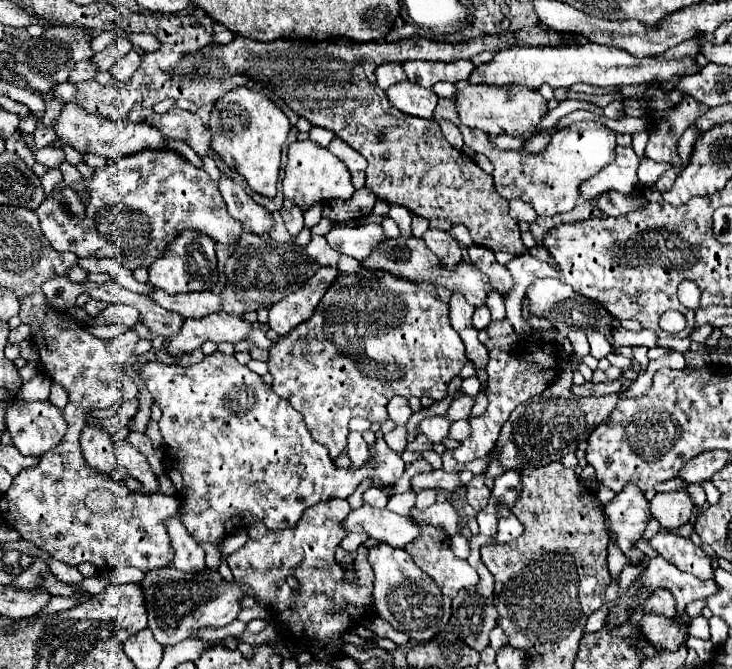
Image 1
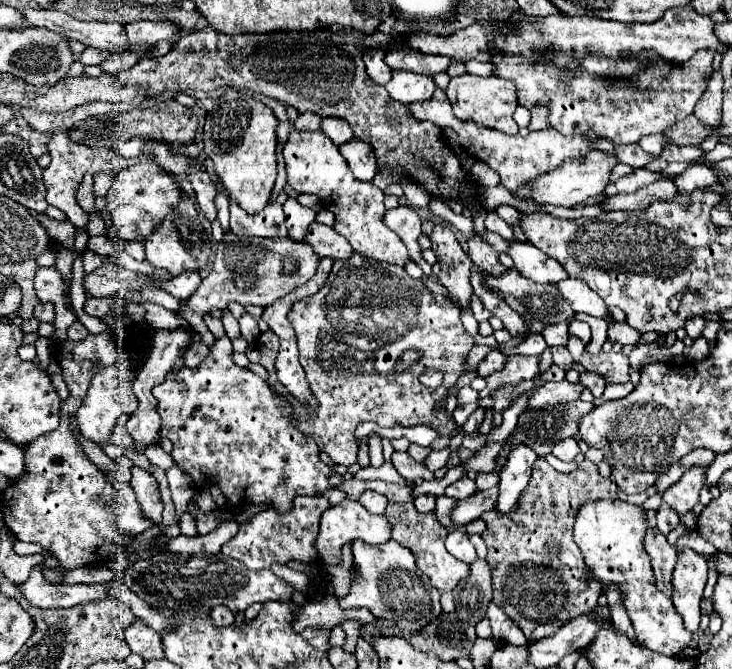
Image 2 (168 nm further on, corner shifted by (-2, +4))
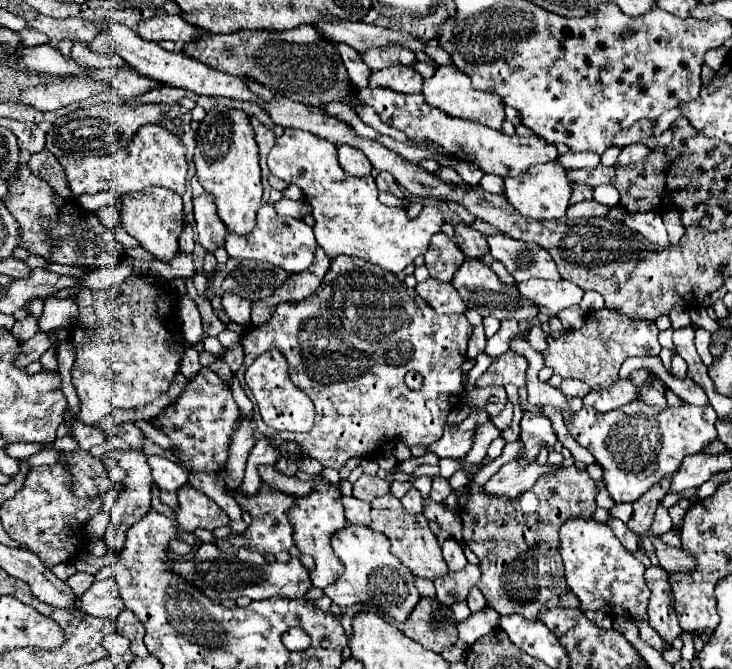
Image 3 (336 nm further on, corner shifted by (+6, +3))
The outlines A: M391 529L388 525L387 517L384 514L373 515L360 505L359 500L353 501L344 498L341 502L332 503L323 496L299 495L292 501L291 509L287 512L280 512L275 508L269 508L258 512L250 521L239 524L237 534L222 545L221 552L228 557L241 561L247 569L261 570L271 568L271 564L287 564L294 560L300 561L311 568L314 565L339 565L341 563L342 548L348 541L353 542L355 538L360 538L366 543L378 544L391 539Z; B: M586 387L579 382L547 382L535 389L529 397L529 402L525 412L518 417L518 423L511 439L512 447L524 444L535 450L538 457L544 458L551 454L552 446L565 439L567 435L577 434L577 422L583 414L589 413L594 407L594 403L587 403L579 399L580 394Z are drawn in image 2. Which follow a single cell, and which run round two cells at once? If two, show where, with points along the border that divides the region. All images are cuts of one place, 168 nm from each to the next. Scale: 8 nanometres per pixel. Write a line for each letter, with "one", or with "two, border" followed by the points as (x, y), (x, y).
A: two, border (333, 503), (319, 516), (318, 520), (318, 530), (314, 538), (314, 549), (319, 564)
B: two, border (579, 400), (564, 401), (538, 409), (526, 410)

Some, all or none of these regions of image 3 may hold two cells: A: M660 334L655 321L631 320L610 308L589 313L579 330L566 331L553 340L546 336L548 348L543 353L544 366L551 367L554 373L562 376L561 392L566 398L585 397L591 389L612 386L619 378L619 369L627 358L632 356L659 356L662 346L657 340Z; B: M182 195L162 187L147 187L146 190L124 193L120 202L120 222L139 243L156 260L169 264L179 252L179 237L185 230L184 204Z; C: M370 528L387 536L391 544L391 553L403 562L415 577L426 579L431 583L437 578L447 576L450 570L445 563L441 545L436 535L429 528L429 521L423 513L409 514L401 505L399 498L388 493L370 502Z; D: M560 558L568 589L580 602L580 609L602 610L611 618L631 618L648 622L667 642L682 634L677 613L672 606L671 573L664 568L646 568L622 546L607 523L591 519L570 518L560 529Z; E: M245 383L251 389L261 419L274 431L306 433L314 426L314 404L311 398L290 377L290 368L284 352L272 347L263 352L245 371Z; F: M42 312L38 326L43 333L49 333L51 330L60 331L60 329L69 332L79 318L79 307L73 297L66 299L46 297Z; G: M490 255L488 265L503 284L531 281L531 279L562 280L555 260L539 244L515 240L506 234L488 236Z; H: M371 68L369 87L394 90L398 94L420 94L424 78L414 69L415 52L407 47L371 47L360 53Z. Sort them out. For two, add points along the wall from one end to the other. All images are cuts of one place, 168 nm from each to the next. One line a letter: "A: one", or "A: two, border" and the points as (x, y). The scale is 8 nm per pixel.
A: two, border (564, 379), (575, 377), (584, 381), (591, 388)
B: one
C: one
D: two, border (646, 568), (644, 578), (651, 595), (647, 604), (648, 622)
E: one
F: one
G: two, border (491, 259), (494, 258), (500, 261), (516, 282)
H: two, border (413, 67), (399, 64), (372, 71)

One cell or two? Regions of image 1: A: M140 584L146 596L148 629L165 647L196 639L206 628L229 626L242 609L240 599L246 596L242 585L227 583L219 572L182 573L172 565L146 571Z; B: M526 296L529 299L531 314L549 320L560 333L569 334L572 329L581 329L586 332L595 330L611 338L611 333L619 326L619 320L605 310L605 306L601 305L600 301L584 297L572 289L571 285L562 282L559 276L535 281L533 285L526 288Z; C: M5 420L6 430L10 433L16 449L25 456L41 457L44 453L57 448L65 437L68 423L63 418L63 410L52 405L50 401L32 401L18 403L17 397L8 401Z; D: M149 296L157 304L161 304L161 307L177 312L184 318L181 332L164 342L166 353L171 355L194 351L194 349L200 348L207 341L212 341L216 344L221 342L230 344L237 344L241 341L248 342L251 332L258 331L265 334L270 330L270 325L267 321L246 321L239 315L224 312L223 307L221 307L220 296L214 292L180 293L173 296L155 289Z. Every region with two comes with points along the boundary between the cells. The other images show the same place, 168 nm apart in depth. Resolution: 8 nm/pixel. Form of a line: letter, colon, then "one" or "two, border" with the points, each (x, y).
A: one
B: one
C: one
D: two, border (223, 312), (213, 312), (201, 318), (187, 318), (184, 320)

